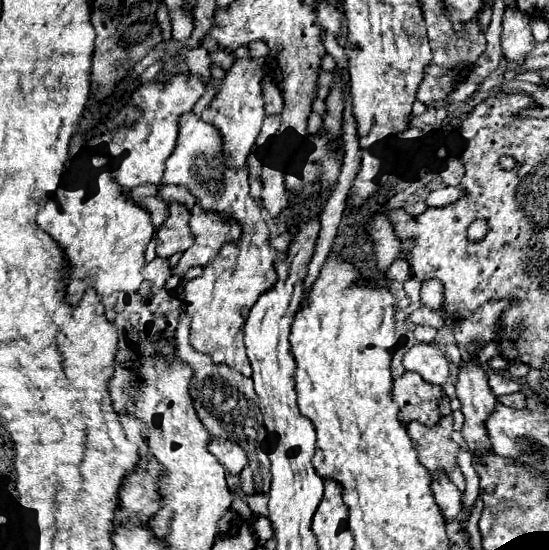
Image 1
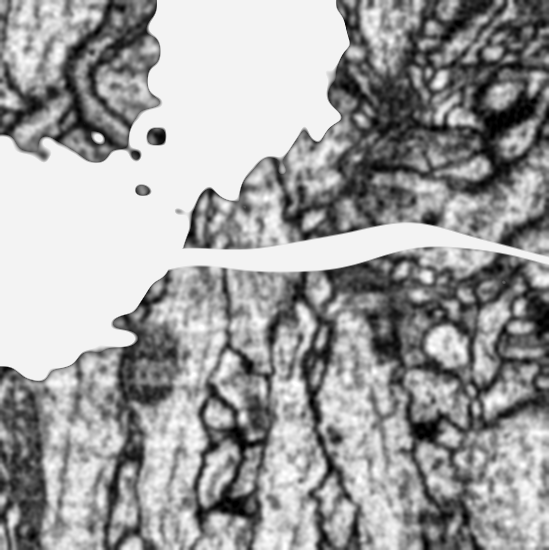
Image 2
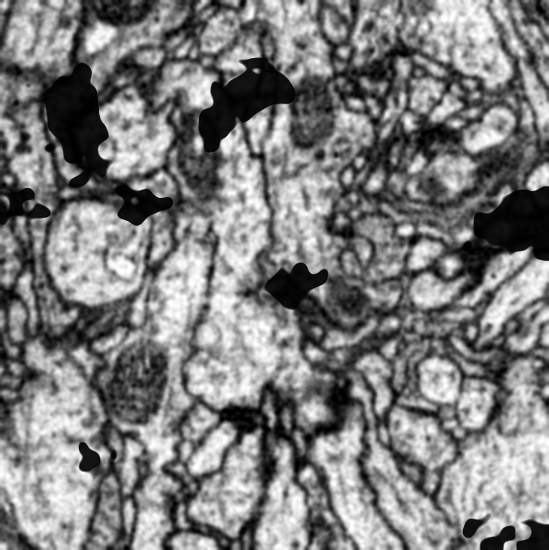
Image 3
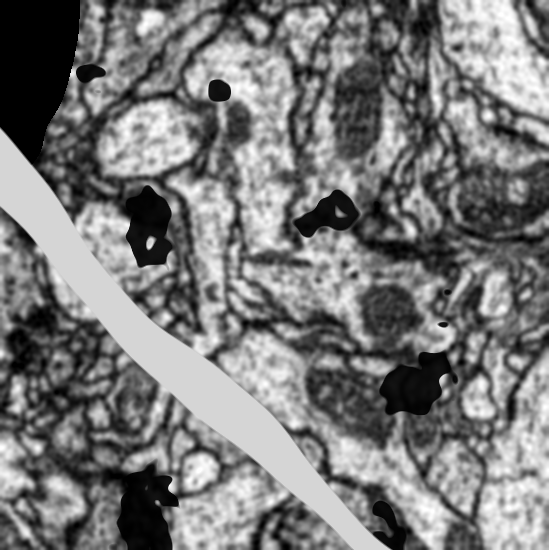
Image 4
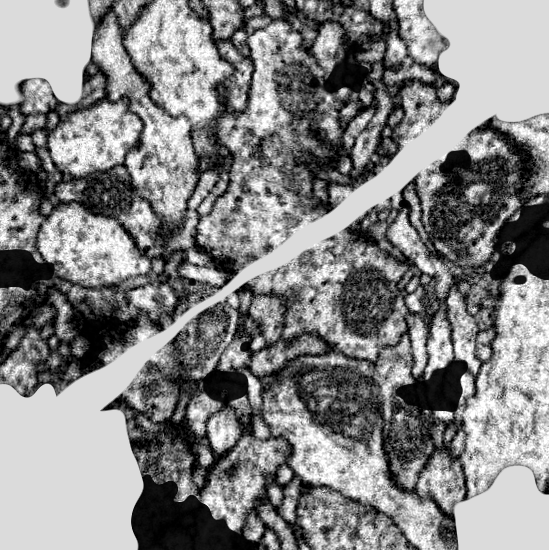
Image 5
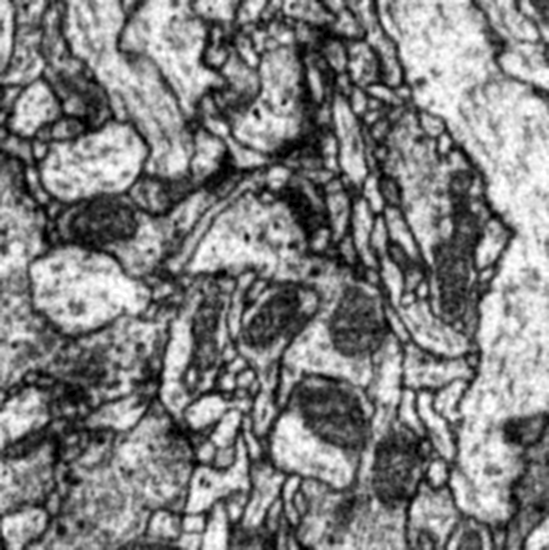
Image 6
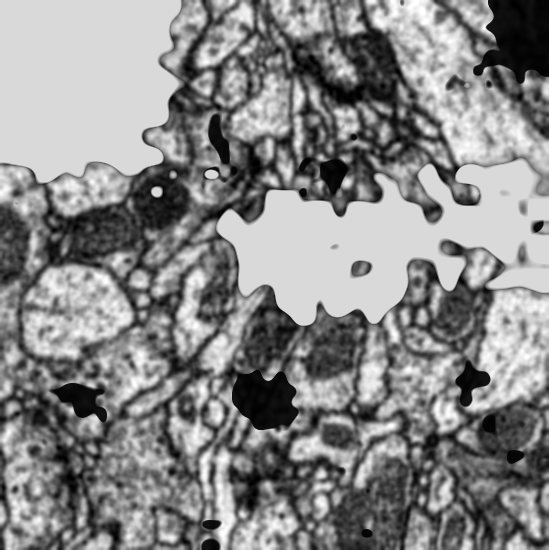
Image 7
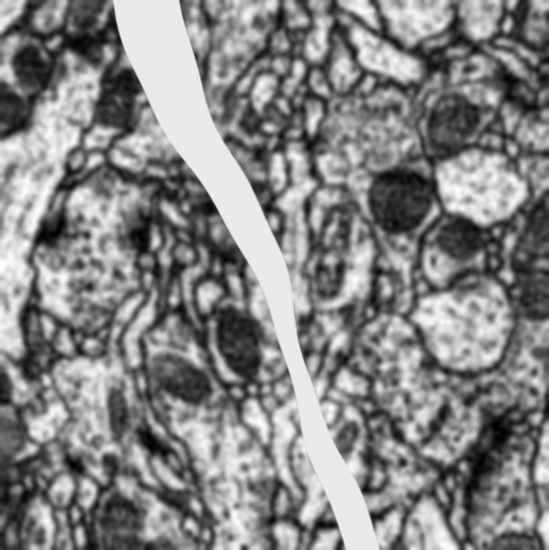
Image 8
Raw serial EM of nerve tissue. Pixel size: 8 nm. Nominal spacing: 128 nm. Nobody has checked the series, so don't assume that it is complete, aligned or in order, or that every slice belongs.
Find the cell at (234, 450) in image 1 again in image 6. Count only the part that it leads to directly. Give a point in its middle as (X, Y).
(207, 409)

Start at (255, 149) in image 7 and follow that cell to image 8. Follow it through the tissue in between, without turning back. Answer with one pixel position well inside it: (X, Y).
(313, 109)

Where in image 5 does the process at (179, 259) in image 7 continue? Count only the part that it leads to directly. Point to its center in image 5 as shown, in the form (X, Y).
(337, 283)

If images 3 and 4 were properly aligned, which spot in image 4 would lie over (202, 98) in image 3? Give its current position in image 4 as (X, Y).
(248, 94)

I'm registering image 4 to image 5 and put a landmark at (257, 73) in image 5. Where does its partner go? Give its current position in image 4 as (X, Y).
(320, 84)

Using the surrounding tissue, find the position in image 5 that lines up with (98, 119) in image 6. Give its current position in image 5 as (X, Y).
(96, 100)

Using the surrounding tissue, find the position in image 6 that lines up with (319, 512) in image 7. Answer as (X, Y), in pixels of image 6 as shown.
(313, 509)

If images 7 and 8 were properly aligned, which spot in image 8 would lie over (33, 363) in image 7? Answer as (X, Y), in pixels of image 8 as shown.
(497, 366)

